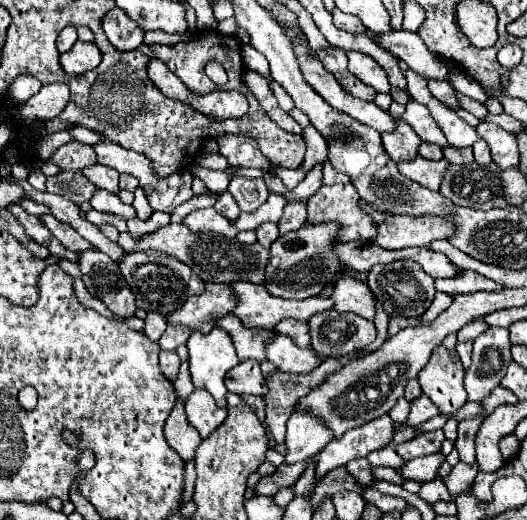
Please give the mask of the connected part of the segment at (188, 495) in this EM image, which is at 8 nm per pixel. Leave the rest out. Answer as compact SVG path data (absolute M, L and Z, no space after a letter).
M191 459L191 461L187 461L187 465L185 465L185 489L183 489L183 503L187 503L187 501L191 501L193 499L193 491L195 491L195 461Z

